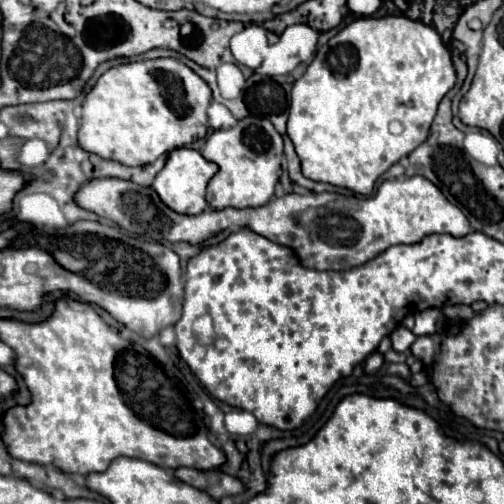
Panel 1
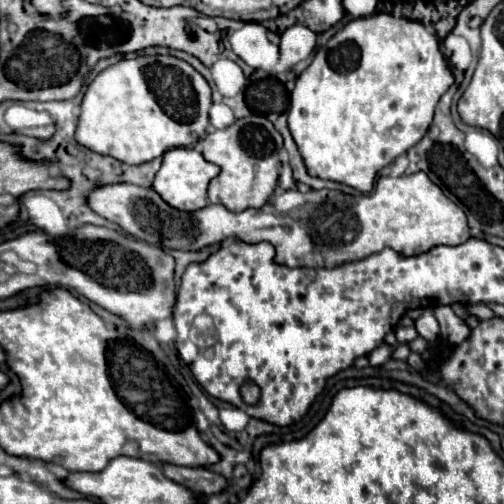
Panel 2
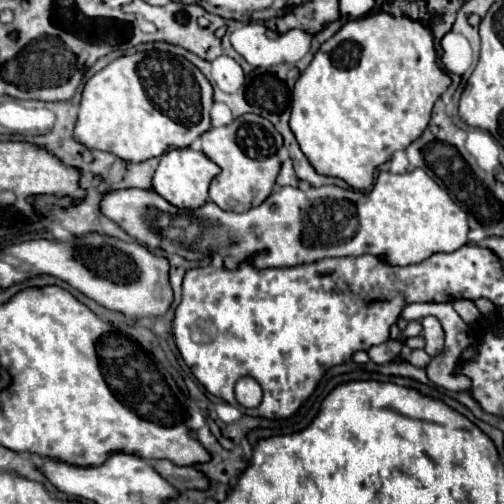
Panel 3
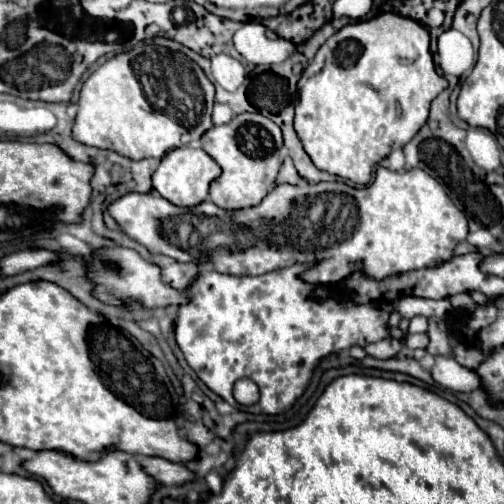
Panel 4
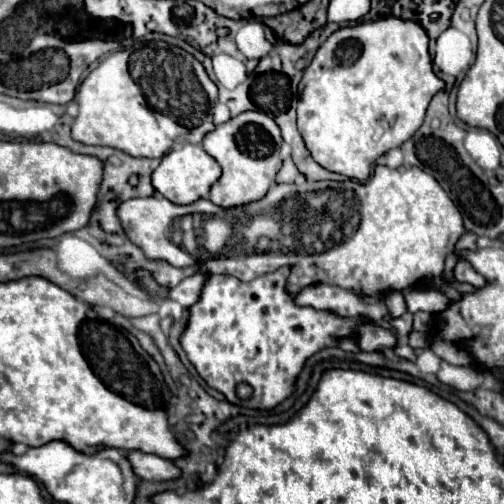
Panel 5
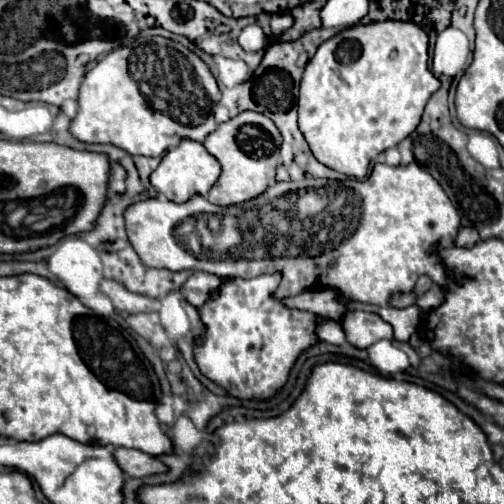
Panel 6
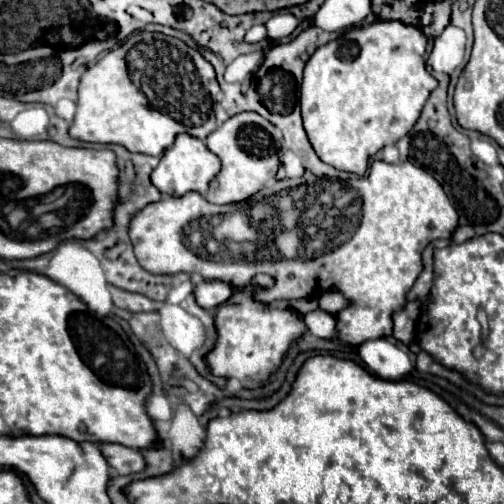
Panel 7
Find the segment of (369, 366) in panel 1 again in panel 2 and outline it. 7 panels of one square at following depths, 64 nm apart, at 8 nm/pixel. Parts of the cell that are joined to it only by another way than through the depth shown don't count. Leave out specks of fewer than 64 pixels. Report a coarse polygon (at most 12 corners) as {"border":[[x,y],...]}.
{"border":[[382,344],[368,354],[372,368],[390,358],[392,346]]}

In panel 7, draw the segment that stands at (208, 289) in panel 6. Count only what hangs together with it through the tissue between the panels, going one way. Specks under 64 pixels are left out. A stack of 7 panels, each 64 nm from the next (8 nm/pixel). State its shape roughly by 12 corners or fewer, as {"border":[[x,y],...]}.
{"border":[[194,278],[198,306],[214,310],[232,294],[222,280]]}

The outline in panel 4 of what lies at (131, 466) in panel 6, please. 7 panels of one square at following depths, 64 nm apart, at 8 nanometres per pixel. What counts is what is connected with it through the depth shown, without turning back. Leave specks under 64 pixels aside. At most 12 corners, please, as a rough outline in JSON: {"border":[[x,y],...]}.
{"border":[[140,458],[144,470],[164,486],[194,480],[184,464]]}

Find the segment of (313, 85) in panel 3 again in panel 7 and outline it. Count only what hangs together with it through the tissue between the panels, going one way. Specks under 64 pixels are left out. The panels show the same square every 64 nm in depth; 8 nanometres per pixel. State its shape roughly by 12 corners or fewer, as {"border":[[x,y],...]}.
{"border":[[380,20],[312,54],[322,162],[364,176],[438,86],[426,36]]}

